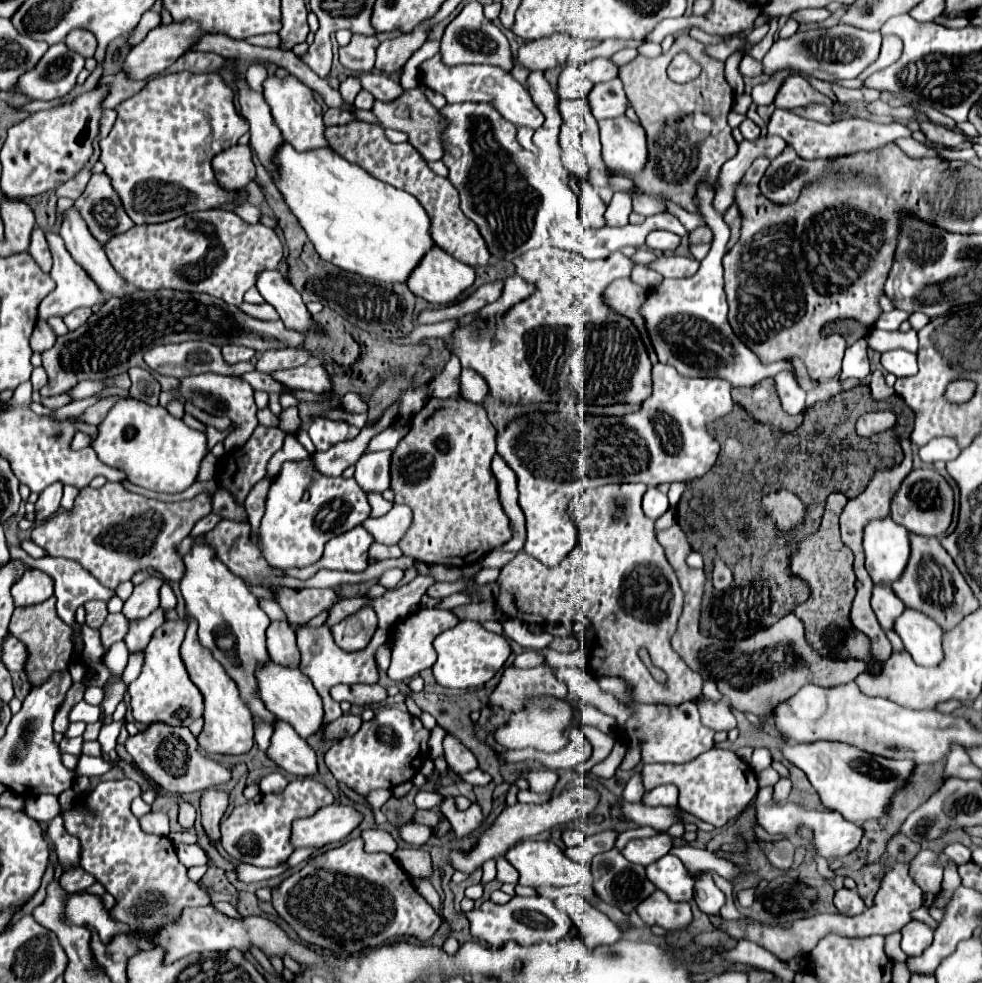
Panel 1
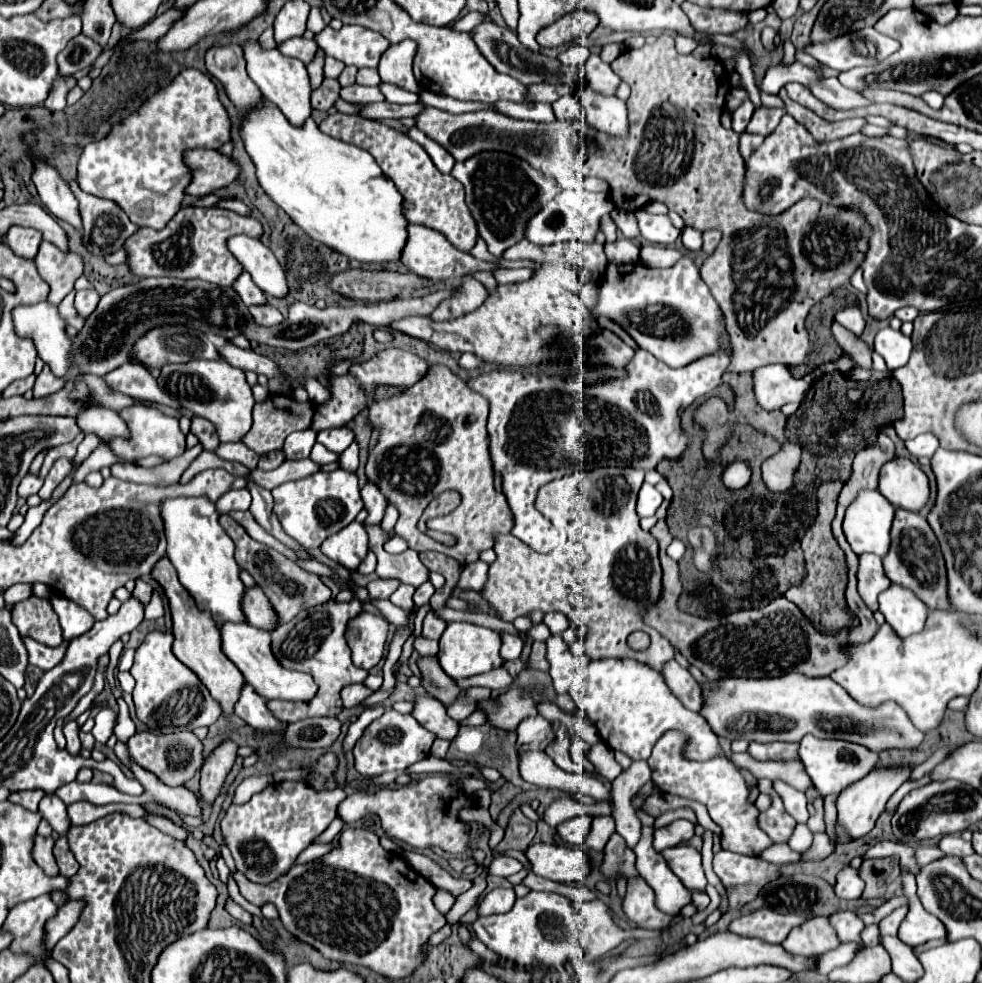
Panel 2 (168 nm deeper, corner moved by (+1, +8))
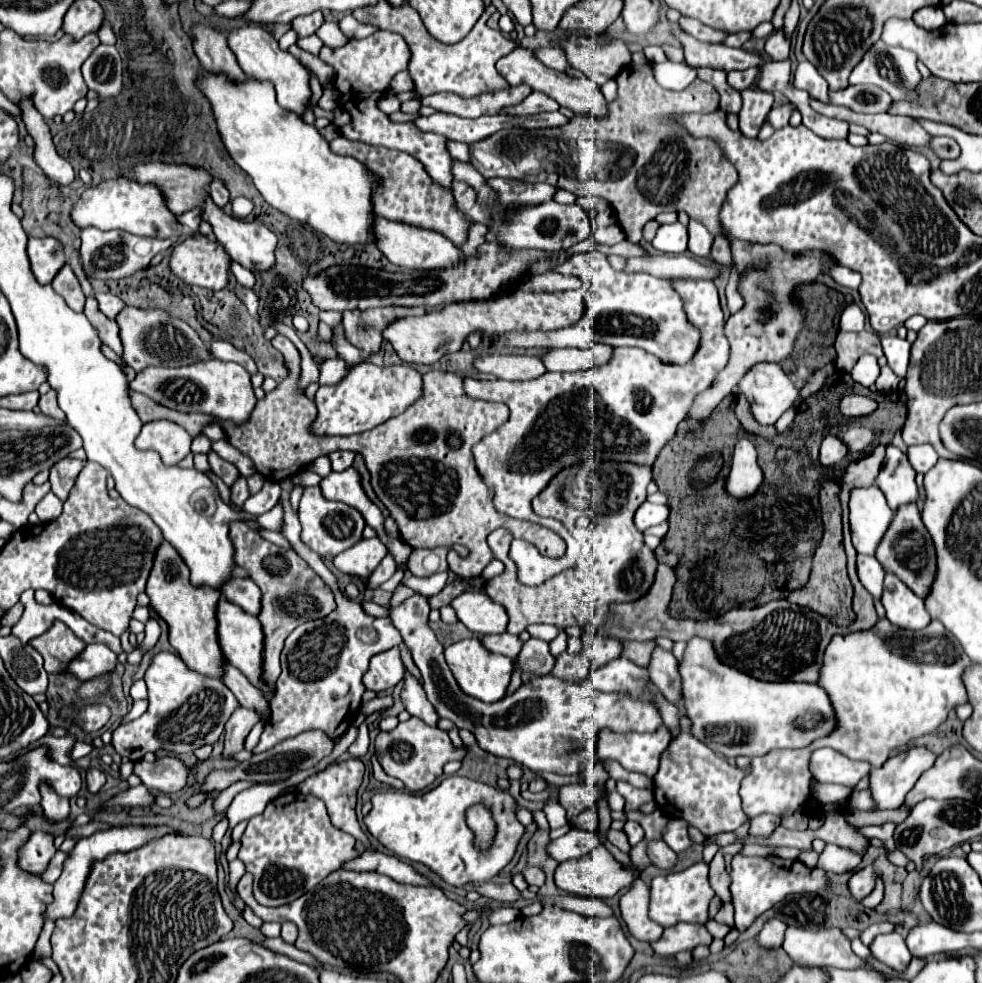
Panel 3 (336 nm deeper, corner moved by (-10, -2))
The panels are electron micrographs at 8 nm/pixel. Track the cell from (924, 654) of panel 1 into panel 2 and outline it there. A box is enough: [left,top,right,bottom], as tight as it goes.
[879,585,927,637]

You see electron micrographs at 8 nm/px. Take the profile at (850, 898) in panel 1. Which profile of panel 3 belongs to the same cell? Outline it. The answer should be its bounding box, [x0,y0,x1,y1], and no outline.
[848,865,878,901]

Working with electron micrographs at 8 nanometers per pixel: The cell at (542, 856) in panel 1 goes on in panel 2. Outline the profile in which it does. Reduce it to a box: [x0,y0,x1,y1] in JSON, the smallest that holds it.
[525,843,591,883]

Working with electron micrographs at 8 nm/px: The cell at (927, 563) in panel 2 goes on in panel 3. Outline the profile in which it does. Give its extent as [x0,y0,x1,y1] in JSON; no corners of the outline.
[876,503,936,599]

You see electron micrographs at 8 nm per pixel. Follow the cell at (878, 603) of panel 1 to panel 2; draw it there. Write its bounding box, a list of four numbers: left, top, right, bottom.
[857,553,891,611]

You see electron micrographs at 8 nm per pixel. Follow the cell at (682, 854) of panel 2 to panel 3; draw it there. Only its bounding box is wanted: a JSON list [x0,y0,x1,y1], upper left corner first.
[648,841,676,869]

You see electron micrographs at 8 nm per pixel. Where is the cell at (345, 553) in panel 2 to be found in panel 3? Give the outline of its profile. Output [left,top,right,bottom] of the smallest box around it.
[334,539,386,577]

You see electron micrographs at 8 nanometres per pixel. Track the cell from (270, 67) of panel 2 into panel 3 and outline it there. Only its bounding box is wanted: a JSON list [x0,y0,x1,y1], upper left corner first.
[228,25,312,117]

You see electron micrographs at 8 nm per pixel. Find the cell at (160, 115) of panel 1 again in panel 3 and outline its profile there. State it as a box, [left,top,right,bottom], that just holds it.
[72,177,184,239]

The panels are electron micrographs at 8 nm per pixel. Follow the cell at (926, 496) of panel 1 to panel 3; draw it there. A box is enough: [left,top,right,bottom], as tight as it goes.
[876,445,920,509]

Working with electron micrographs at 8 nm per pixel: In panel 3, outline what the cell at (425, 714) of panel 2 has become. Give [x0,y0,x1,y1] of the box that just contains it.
[402,673,440,727]

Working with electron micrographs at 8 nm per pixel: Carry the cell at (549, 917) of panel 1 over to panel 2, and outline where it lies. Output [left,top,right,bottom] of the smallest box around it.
[473,891,583,965]

